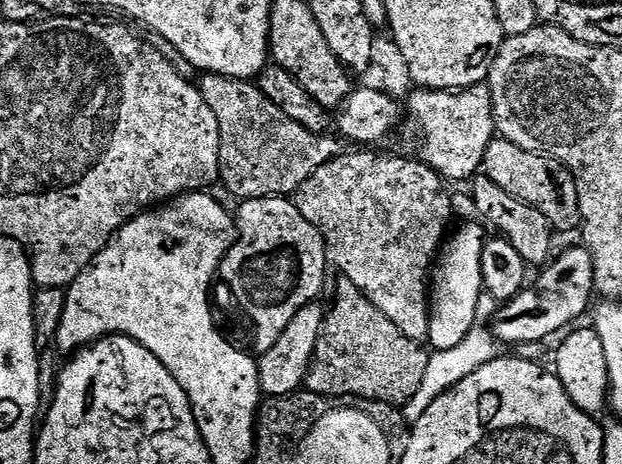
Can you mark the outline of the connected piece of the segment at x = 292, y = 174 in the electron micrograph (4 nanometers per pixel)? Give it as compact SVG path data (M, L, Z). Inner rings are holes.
M209 73L201 79L204 101L220 125L220 183L238 201L293 196L316 169L343 154L343 144L333 134L317 135L304 129L264 97L253 82Z

